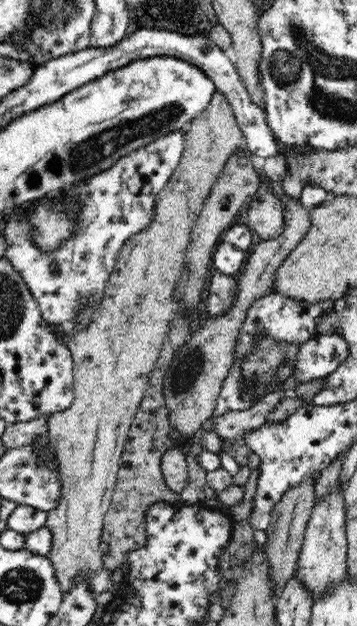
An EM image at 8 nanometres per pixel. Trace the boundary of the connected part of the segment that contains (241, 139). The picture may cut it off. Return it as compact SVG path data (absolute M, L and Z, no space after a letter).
M216 92L213 98L210 106L201 115L193 118L184 129L185 146L179 166L159 192L154 216L148 228L136 236L132 235L120 249L115 271L111 273L108 286L103 290L103 300L99 304L99 310L95 312L95 318L83 331L75 332L75 335L68 335L62 340L73 356L75 397L70 408L56 412L48 418L48 439L52 443L58 462L61 491L57 505L47 512L45 526L53 534L52 548L47 557L52 561L63 592L68 592L72 588L72 580L76 580L76 576L87 576L87 583L91 585L91 591L96 595L112 588L111 574L102 567L103 554L98 546L103 532L103 518L113 499L114 486L118 484L116 476L127 434L146 392L149 376L154 371L162 344L168 336L170 322L176 316L176 301L172 299L172 292L185 272L184 260L191 244L194 223L199 218L206 200L209 200L210 190L219 180L231 154L239 149L248 150L246 137L234 120L232 107L224 98L224 94Z

